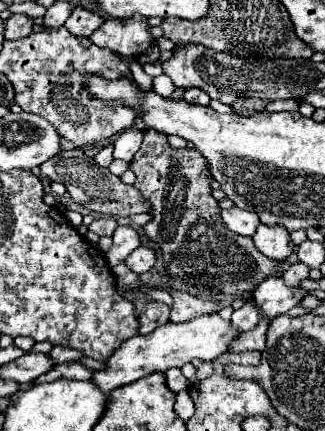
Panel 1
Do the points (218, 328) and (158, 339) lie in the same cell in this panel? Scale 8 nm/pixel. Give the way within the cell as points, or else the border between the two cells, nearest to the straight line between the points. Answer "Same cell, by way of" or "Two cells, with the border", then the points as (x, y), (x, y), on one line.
Same cell, by way of (189, 341)

